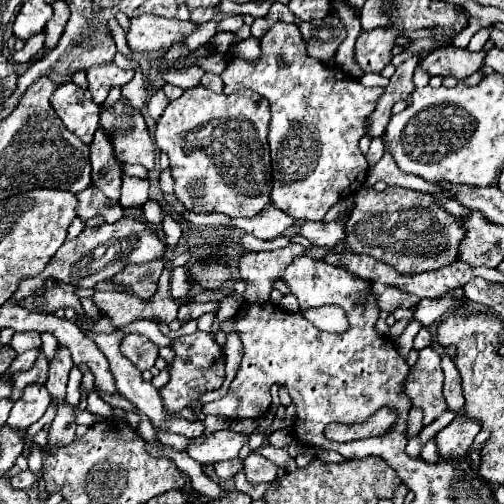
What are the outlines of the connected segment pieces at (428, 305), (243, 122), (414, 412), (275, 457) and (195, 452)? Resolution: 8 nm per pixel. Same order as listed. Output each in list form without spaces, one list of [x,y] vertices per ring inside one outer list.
[[[422,298],[418,302],[418,308],[416,308],[414,318],[418,322],[422,322],[424,326],[434,324],[434,322],[438,322],[444,316],[446,308],[454,308],[456,302],[458,302],[456,298],[442,298],[442,300],[426,300],[426,298]]]
[[[200,84],[186,88],[180,98],[166,106],[154,130],[156,146],[170,158],[170,172],[176,182],[174,196],[192,212],[222,212],[230,218],[256,216],[270,202],[272,192],[268,122],[270,106],[266,98],[252,90],[236,90],[228,96],[214,94]]]
[[[412,408],[408,414],[408,430],[406,430],[406,438],[414,438],[418,436],[418,432],[422,430],[422,412],[418,408]]]
[[[262,446],[262,448],[258,448],[258,452],[278,466],[278,475],[271,485],[278,483],[280,478],[286,474],[286,464],[290,460],[290,454],[284,448],[274,448],[274,446]]]
[[[220,430],[202,438],[194,438],[188,446],[188,456],[200,464],[216,464],[236,458],[236,452],[246,444],[248,436],[232,430]]]

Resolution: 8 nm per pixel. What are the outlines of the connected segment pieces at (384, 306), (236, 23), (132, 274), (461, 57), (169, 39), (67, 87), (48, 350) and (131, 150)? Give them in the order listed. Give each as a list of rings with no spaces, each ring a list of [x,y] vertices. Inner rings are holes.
[[[372,282],[372,286],[374,286],[374,296],[378,298],[380,310],[392,312],[394,308],[416,306],[416,298],[412,294],[406,294],[404,290],[398,290],[396,286],[386,286],[386,284],[378,284],[378,282]]]
[[[242,15],[226,17],[218,22],[217,32],[236,32],[243,24]]]
[[[154,260],[148,264],[140,264],[140,266],[126,266],[112,280],[122,282],[138,298],[150,300],[156,292],[156,284],[162,274],[162,268],[164,268],[164,260]]]
[[[442,46],[430,50],[424,58],[420,58],[418,66],[426,70],[430,76],[454,76],[458,80],[476,72],[484,62],[484,52],[470,52],[466,48]]]
[[[142,14],[130,20],[130,32],[126,34],[126,40],[134,52],[156,52],[174,46],[174,42],[180,42],[182,38],[190,36],[196,28],[198,24],[190,20],[168,20],[154,14]]]
[[[66,82],[52,94],[50,104],[70,132],[74,132],[84,144],[92,142],[98,128],[100,106],[92,100],[92,94],[86,88]]]
[[[44,332],[42,334],[42,352],[48,360],[54,360],[54,354],[56,354],[56,348],[58,348],[58,340],[50,334],[50,332]]]
[[[118,100],[114,110],[100,114],[100,126],[112,136],[116,158],[152,170],[156,166],[156,148],[142,120],[142,114],[132,110],[126,100]]]

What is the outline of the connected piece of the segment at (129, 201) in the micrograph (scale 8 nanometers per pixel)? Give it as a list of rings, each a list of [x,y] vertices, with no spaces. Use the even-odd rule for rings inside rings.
[[[124,176],[122,178],[122,194],[120,204],[124,208],[138,208],[148,200],[148,180]]]

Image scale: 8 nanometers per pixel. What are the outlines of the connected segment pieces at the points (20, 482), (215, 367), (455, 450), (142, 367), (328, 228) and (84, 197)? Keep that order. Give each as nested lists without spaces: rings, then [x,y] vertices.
[[[40,468],[40,472],[38,472],[38,474],[34,474],[34,472],[20,472],[20,474],[12,476],[10,484],[12,484],[14,488],[30,488],[30,486],[38,480],[38,476],[42,476],[42,474],[44,474],[42,470],[44,470],[44,468]]]
[[[196,330],[194,334],[188,336],[178,336],[172,342],[174,350],[174,360],[168,364],[168,374],[170,382],[160,390],[162,402],[168,410],[168,414],[178,416],[178,412],[190,402],[198,400],[206,390],[218,390],[224,382],[224,358],[222,358],[222,348],[212,336],[212,332],[202,332]]]
[[[462,416],[460,420],[452,420],[434,436],[440,458],[466,458],[470,444],[474,442],[478,432],[480,422],[476,420],[468,420],[466,416]]]
[[[126,334],[122,338],[120,350],[141,372],[150,370],[158,358],[158,346],[142,334]]]
[[[300,222],[298,234],[308,238],[314,246],[336,246],[344,240],[344,226],[340,222]]]
[[[88,186],[87,189],[78,193],[78,206],[76,214],[82,220],[103,216],[106,222],[112,224],[123,216],[123,208],[117,203],[114,206],[109,205],[109,200],[96,186]]]

